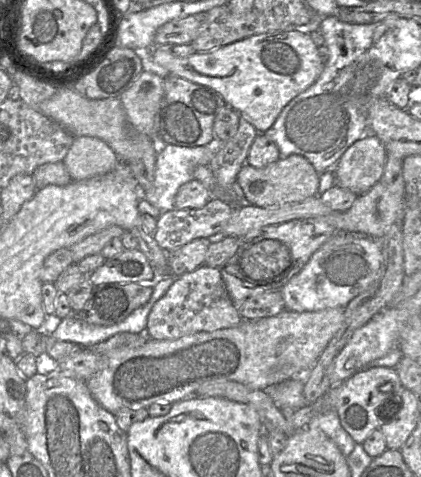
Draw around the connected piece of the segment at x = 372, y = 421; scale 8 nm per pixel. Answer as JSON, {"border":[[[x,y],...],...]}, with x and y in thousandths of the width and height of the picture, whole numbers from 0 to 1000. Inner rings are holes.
{"border":[[[872,769],[822,799],[793,807],[784,824],[789,857],[798,862],[812,895],[841,927],[860,931],[907,887],[924,885],[912,881],[919,864],[922,872],[931,866],[922,853],[933,843],[945,845],[945,855],[950,853],[957,816],[960,811],[936,771]],[[917,803],[931,805],[931,818],[922,824],[910,824],[903,811]]]}

